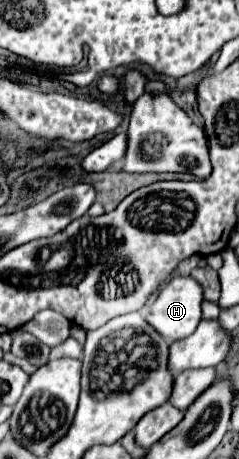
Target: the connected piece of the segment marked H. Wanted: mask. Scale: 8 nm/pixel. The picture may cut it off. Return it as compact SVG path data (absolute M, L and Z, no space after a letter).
M173 276L163 286L159 296L149 304L145 318L149 320L149 324L153 328L157 328L157 332L163 338L169 338L169 342L175 342L175 340L181 340L181 338L187 338L189 334L193 334L193 330L201 322L201 302L203 302L203 286L195 278Z

